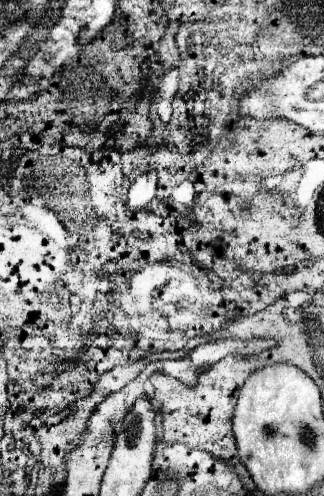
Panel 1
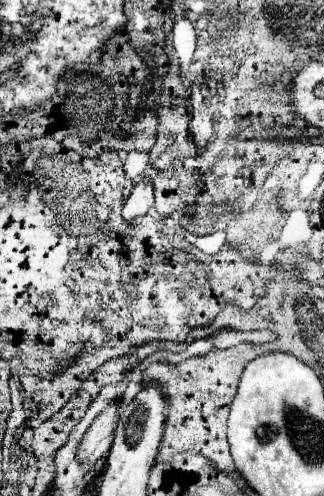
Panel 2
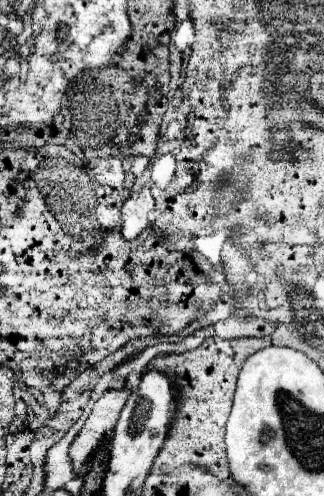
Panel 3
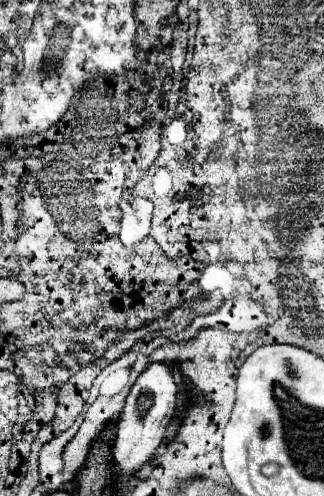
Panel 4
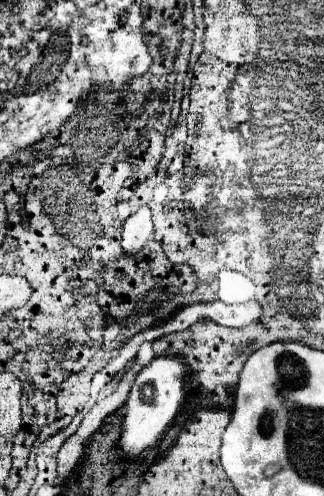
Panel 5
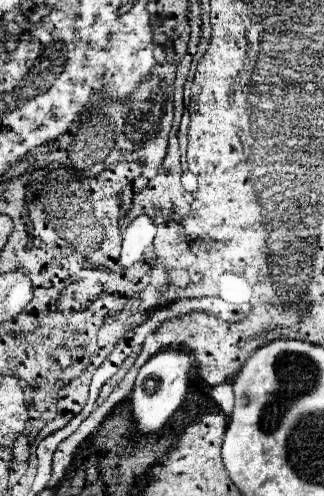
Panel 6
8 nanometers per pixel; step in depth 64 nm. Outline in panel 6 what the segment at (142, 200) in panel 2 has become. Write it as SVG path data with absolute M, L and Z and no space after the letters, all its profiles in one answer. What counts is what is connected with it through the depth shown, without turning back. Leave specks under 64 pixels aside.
M142 214L134 218L132 224L128 224L124 238L122 238L122 256L120 262L124 266L132 266L142 258L146 250L152 248L152 240L156 236L156 226L150 220L150 216Z

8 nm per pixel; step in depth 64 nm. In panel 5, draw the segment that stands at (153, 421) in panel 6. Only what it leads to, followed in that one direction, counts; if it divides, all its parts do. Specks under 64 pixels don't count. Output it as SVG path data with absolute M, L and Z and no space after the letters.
M158 356L136 376L126 400L126 416L122 422L120 444L118 444L120 454L126 460L138 460L146 450L150 450L158 442L166 426L172 422L172 418L176 416L176 410L184 398L182 390L184 372L186 372L184 360L172 356Z

